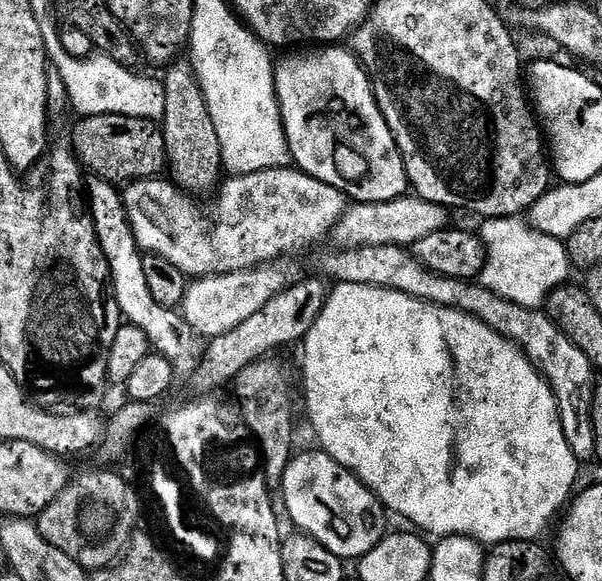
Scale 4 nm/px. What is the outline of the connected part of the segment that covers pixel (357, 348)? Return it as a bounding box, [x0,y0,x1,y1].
[303,282,579,545]

